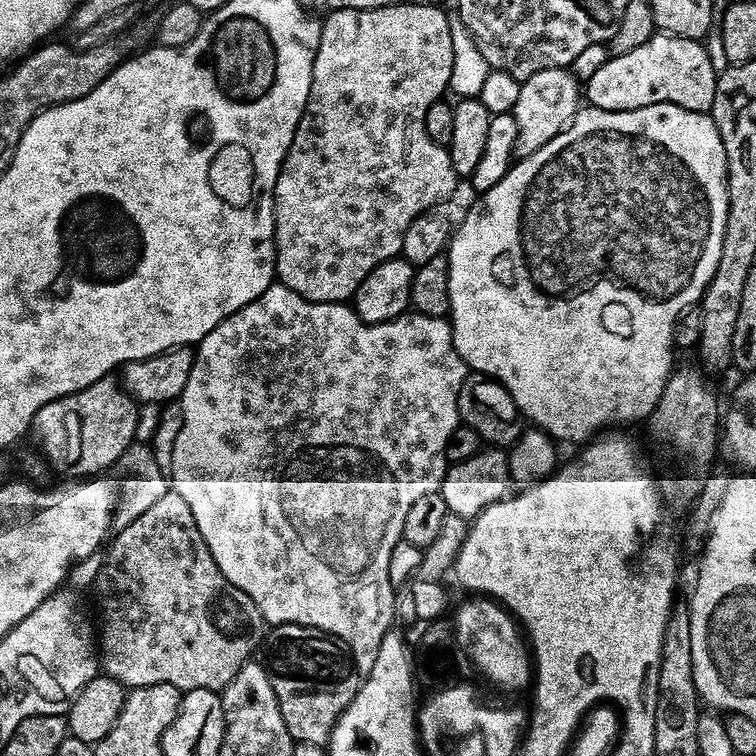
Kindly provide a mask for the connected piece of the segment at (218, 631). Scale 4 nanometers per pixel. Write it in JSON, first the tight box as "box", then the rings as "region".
{"box":[96,490,266,690],"region":[[[169,490],[165,496],[158,498],[158,502],[154,502],[154,506],[150,506],[150,510],[146,510],[146,514],[134,518],[134,522],[130,522],[124,528],[119,529],[111,537],[107,548],[103,553],[103,556],[105,555],[104,561],[101,562],[100,569],[96,572],[96,600],[100,603],[98,664],[103,675],[117,680],[128,690],[141,688],[142,686],[154,686],[155,684],[169,684],[181,690],[190,688],[222,690],[234,679],[242,665],[249,663],[253,659],[252,651],[255,648],[257,651],[262,640],[260,627],[265,627],[266,621],[260,615],[258,606],[254,606],[252,599],[242,590],[238,590],[238,586],[234,586],[229,582],[222,574],[222,570],[218,570],[218,566],[214,562],[214,558],[210,554],[202,534],[194,522],[194,514],[190,514],[190,506],[186,506],[186,502],[182,502],[182,498],[178,493]]]}

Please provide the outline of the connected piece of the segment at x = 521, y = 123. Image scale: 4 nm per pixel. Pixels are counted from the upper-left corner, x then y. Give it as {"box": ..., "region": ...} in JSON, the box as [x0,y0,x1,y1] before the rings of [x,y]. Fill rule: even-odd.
{"box":[511,68,582,158],"region":[[[568,68],[538,70],[529,80],[520,85],[518,102],[511,113],[518,122],[516,156],[523,158],[542,150],[550,138],[563,132],[582,107],[582,84]]]}

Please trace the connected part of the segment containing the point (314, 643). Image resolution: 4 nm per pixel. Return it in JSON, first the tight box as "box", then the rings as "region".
{"box":[262,624,362,745],"region":[[[278,624],[271,631],[272,633],[269,636],[267,633],[262,640],[262,663],[270,678],[270,686],[274,686],[274,698],[278,698],[282,722],[286,722],[286,730],[292,735],[293,741],[327,745],[338,718],[360,689],[362,676],[356,670],[352,653],[335,636],[317,628],[304,628],[300,624]]]}

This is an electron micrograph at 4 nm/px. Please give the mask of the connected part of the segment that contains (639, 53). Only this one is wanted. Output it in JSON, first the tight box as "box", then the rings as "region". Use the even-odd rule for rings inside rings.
{"box":[586,34,717,112],"region":[[[657,34],[646,42],[642,42],[638,50],[630,50],[621,56],[609,55],[602,70],[594,70],[592,77],[586,81],[586,100],[593,108],[611,112],[645,108],[651,104],[677,104],[679,108],[685,108],[691,112],[708,112],[714,102],[717,75],[710,62],[707,47],[701,41]]]}

